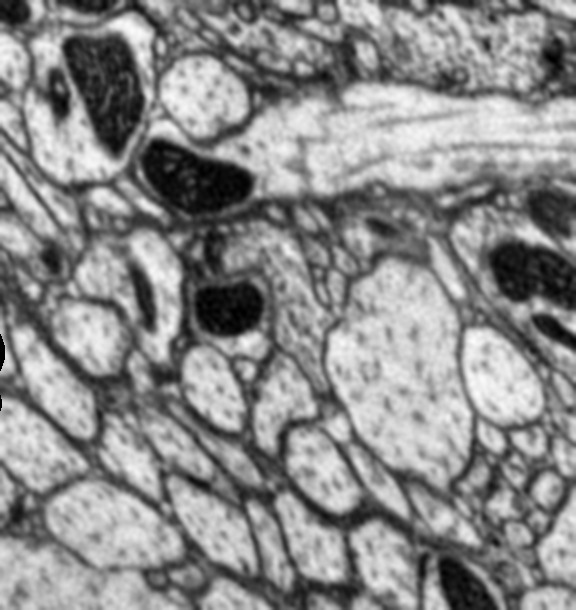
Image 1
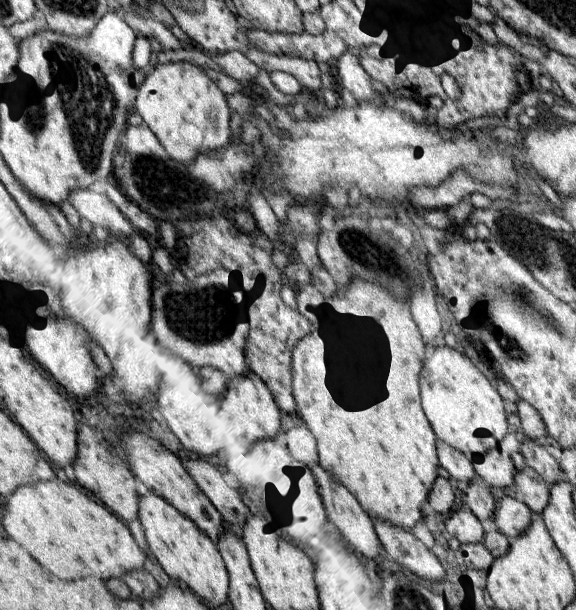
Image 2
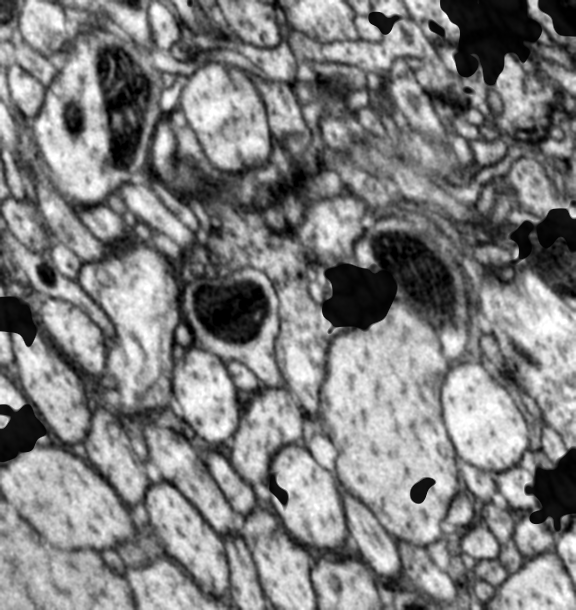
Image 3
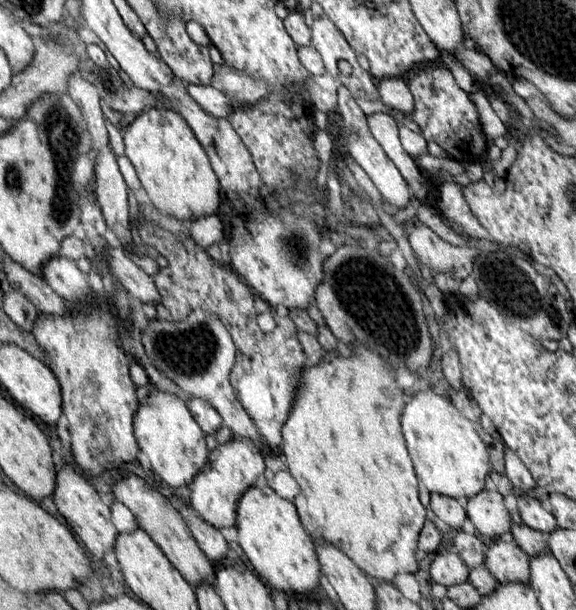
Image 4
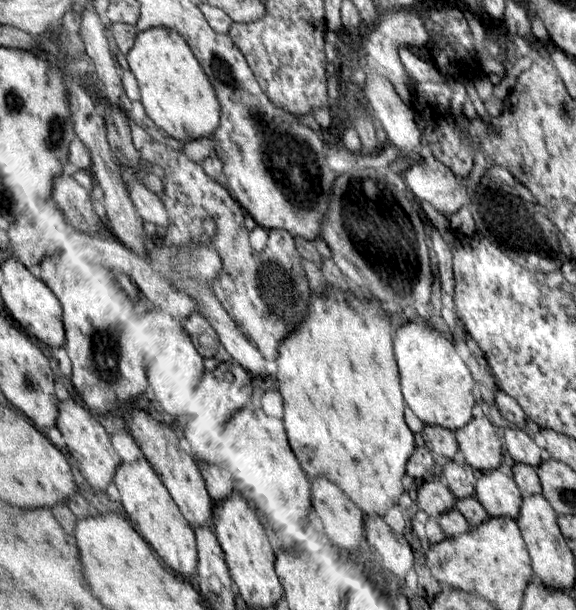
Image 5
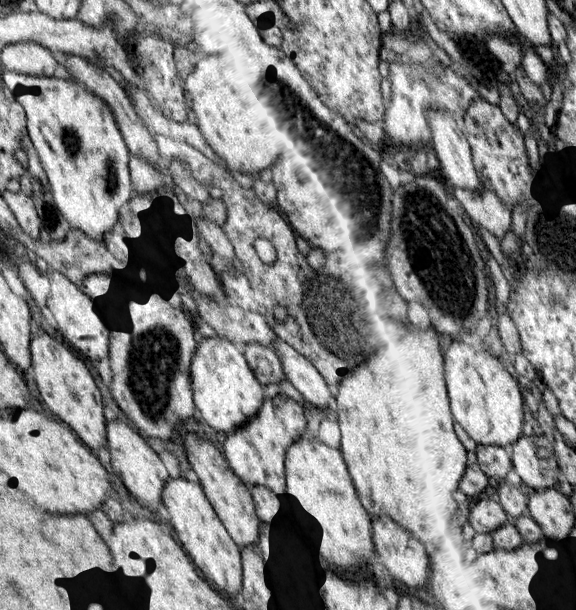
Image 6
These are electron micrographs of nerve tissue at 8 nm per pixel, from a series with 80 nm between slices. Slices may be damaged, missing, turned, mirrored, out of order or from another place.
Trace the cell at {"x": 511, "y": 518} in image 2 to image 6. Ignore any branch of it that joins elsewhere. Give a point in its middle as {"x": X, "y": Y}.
{"x": 553, "y": 511}

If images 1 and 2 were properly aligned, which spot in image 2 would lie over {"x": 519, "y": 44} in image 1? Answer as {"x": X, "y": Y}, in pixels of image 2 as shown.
{"x": 502, "y": 69}

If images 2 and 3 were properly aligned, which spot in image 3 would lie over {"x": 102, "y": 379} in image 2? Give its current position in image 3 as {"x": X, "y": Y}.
{"x": 116, "y": 356}

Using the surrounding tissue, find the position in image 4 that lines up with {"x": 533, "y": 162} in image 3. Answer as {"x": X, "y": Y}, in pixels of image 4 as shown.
{"x": 479, "y": 185}

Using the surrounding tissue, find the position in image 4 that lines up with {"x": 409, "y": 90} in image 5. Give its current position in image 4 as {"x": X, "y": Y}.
{"x": 405, "y": 164}

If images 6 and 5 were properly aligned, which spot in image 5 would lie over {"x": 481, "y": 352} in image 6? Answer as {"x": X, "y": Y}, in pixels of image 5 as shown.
{"x": 429, "y": 335}

